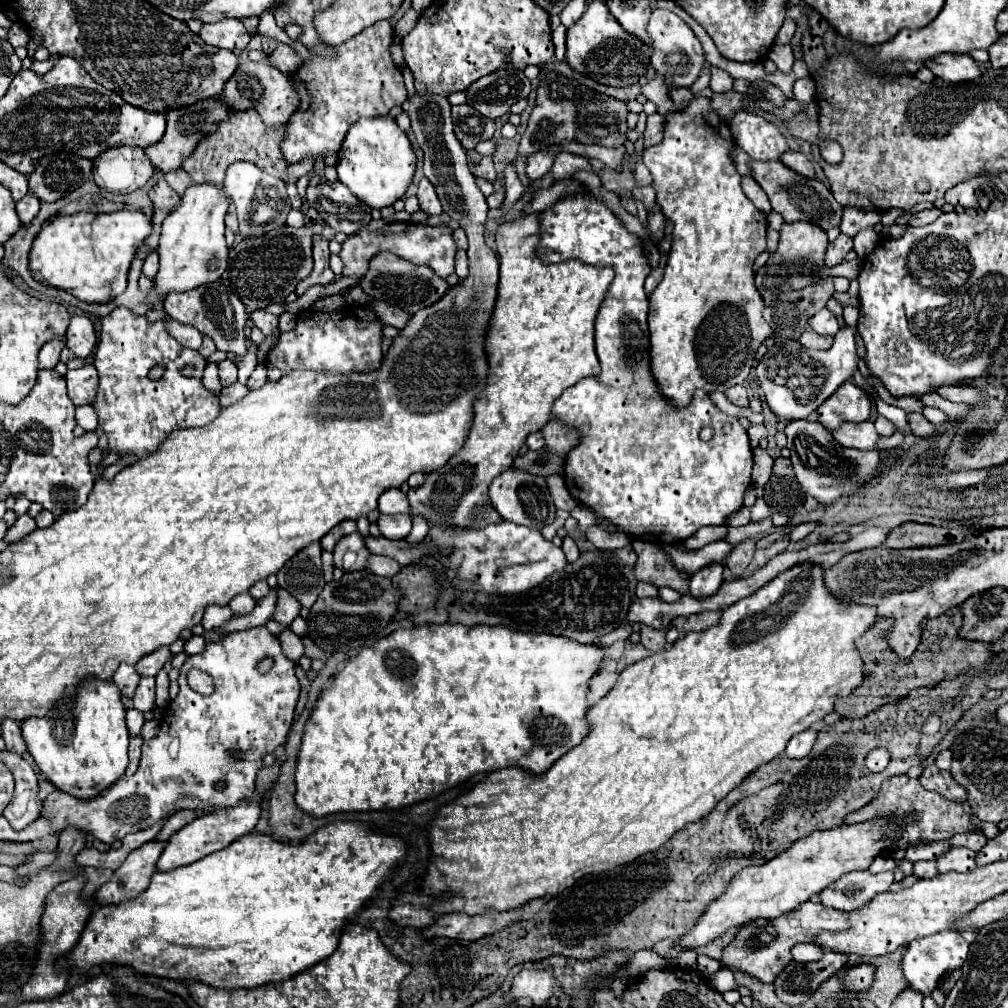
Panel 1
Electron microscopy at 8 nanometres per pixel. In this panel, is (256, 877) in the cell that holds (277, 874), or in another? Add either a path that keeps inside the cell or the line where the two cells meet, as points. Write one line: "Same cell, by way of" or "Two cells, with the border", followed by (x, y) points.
Same cell, by way of (266, 880)

